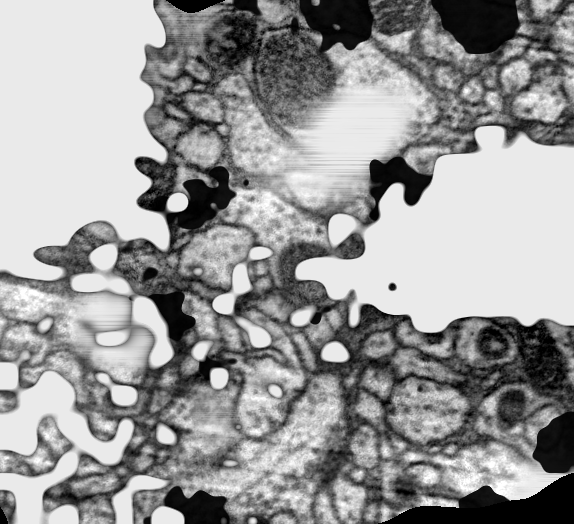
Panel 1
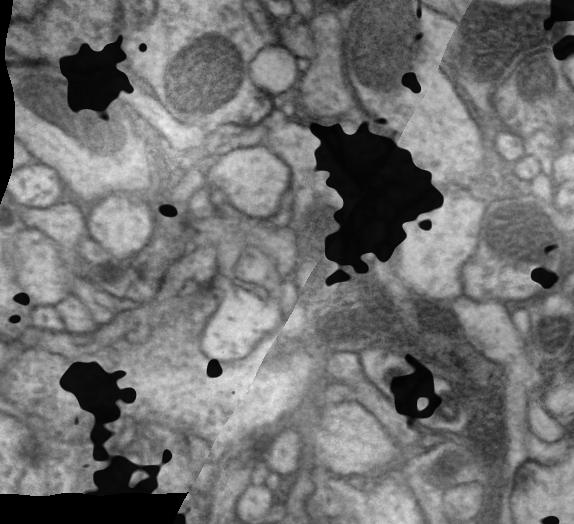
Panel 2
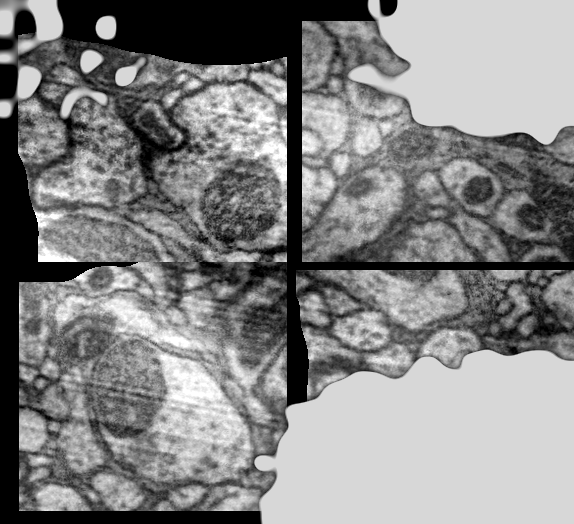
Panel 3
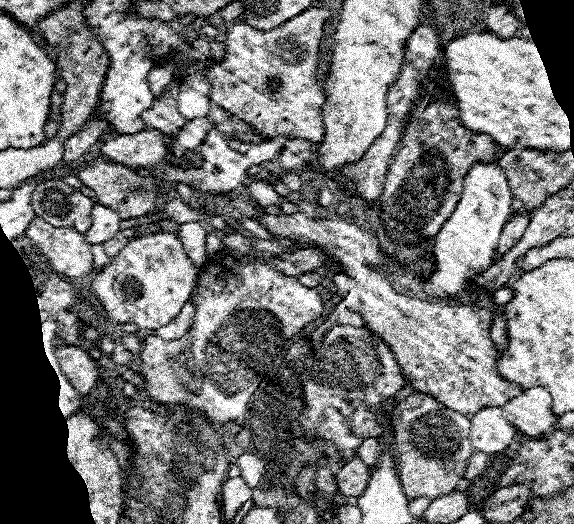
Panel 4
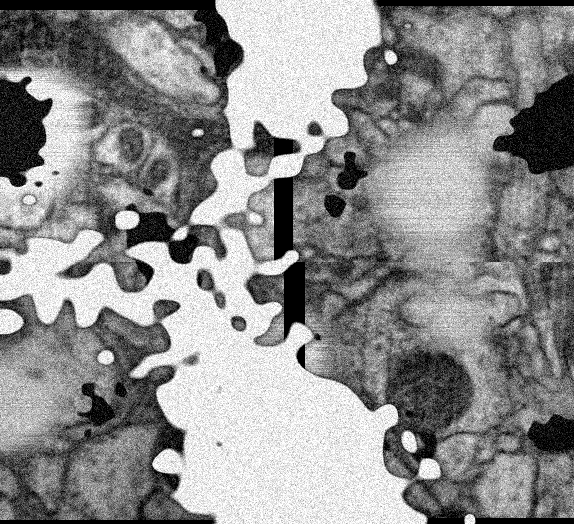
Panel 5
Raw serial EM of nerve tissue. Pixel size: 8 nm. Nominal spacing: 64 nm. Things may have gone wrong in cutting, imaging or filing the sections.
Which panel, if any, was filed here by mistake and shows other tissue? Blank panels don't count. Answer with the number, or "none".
4

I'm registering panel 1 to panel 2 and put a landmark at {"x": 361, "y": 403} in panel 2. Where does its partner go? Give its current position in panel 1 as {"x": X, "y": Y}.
{"x": 412, "y": 372}

